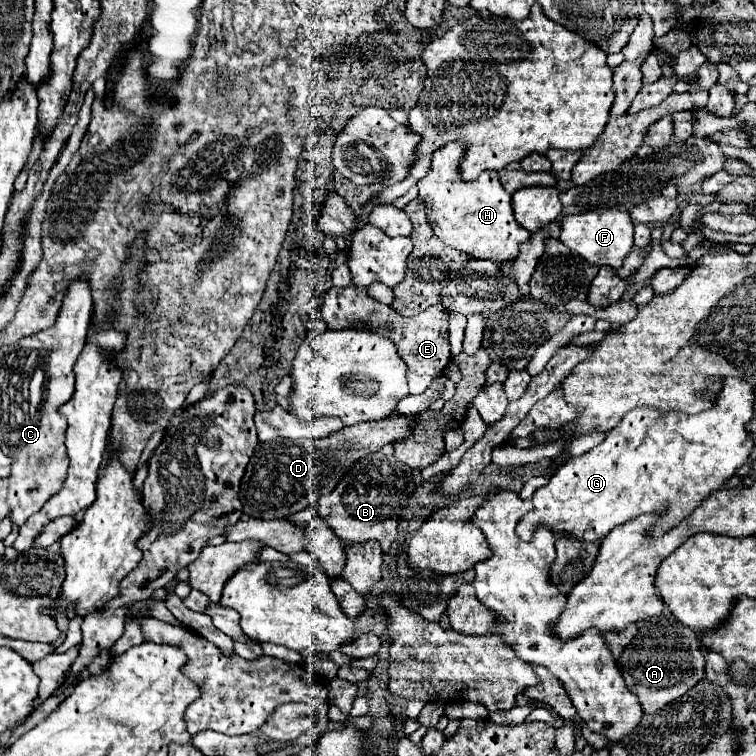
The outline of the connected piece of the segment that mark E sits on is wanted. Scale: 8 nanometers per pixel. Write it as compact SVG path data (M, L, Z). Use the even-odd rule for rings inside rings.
M347 285L347 287L331 287L325 293L321 315L329 325L329 329L345 329L345 327L355 327L355 323L363 323L365 329L369 329L371 333L395 341L399 355L407 363L409 393L413 395L423 393L433 383L433 379L443 375L445 367L449 365L451 353L449 353L449 333L447 333L447 311L441 303L429 307L417 317L403 317L391 305L373 299L365 287Z

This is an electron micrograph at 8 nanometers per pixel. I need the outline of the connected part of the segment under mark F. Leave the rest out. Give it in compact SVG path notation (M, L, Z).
M593 209L577 215L567 215L561 221L561 243L571 251L577 251L591 265L609 265L619 269L623 259L633 247L633 221L627 211L619 209Z

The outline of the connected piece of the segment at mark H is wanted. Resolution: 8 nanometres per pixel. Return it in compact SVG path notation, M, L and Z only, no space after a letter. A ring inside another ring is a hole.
M449 143L433 153L431 169L417 183L419 197L427 205L427 219L435 235L445 245L475 259L489 259L501 267L517 257L519 245L529 241L531 233L515 221L511 195L503 189L497 171L485 171L475 181L463 181L455 173L455 155L461 155L461 149L463 145Z

